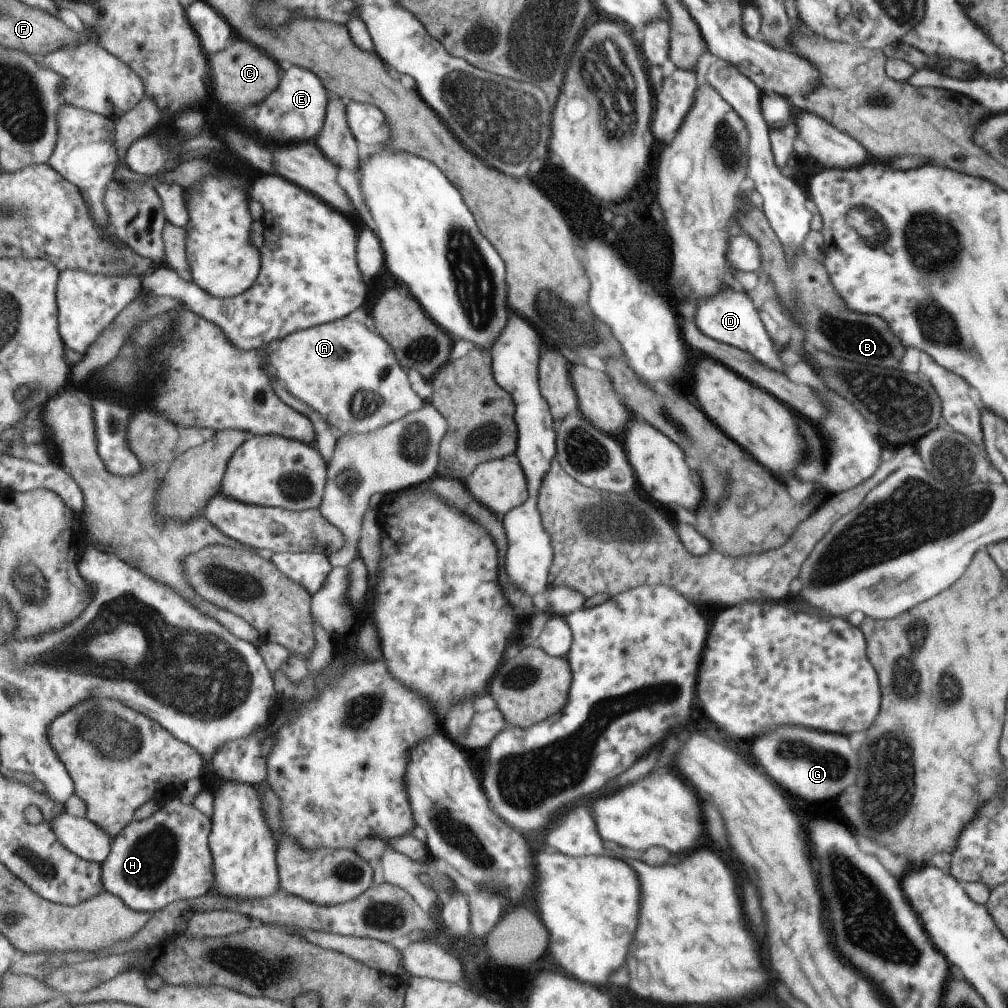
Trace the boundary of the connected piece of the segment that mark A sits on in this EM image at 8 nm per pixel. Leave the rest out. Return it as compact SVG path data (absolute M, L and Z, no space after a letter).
M343 318L289 334L279 340L269 362L289 393L321 414L338 434L375 432L421 408L387 342L357 320Z

